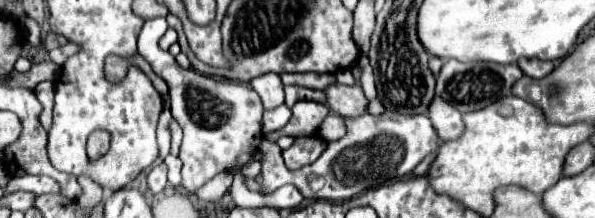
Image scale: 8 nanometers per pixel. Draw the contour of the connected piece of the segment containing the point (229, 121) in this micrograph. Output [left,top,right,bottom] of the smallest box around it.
[139,18,263,194]

